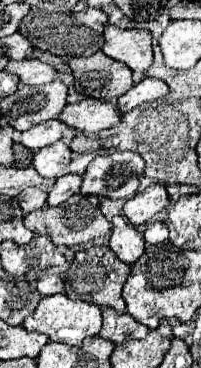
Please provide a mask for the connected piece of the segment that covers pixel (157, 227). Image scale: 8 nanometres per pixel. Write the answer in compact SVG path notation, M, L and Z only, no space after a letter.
M152 222L144 230L144 238L148 244L162 244L168 240L168 226L164 222Z

